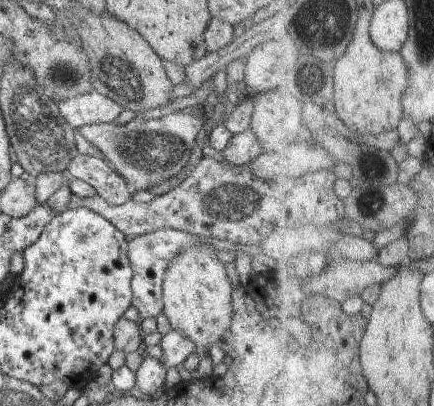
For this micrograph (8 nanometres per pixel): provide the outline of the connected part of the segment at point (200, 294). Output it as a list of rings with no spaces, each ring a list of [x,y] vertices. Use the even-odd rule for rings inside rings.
[[[193,247],[176,255],[163,276],[163,313],[172,330],[188,337],[198,348],[210,348],[217,343],[233,319],[230,284],[224,264],[217,260],[213,248]]]

